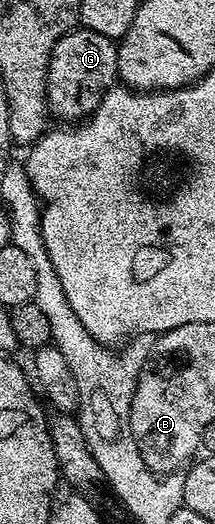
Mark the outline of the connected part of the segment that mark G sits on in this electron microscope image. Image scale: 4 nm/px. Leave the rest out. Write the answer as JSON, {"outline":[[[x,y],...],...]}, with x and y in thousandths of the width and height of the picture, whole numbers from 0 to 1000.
{"outline":[[[381,52],[321,57],[247,90],[219,130],[219,206],[293,235],[367,235],[423,221],[507,170],[540,168],[553,130],[540,80]]]}

